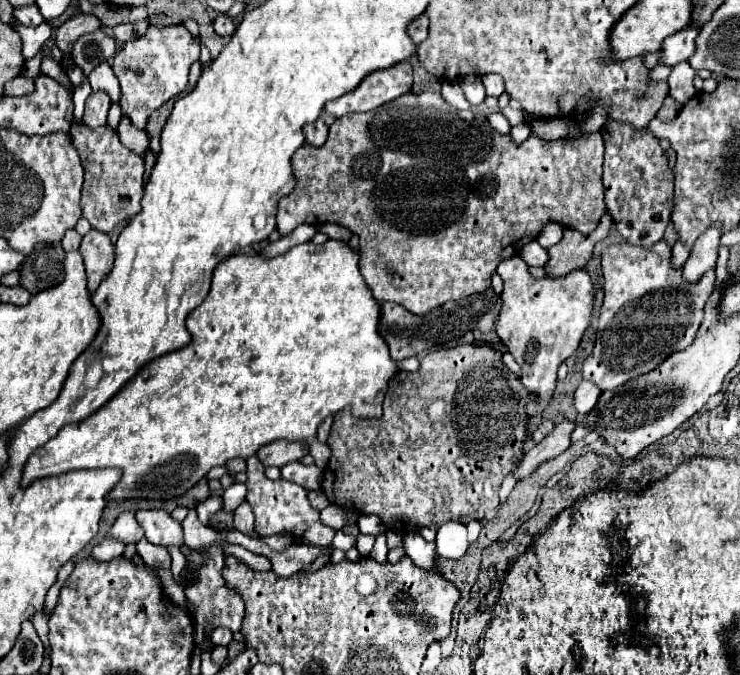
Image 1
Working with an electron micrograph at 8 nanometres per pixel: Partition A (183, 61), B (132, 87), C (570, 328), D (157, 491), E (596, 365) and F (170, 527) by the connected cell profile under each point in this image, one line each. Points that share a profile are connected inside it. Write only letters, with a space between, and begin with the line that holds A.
A B
C
D
E
F

